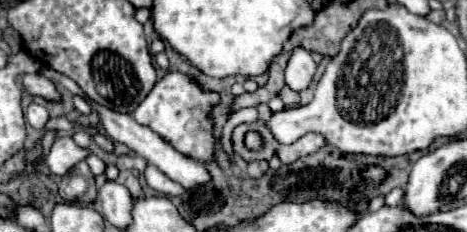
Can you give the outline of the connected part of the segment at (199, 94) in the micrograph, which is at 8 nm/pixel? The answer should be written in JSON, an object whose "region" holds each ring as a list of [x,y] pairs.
{"region":[[[167,73],[151,93],[143,99],[143,103],[133,111],[133,119],[141,125],[151,127],[165,141],[169,141],[179,153],[193,159],[209,159],[215,153],[213,125],[209,119],[211,107],[219,101],[217,93],[205,93],[193,77],[183,73]]]}

